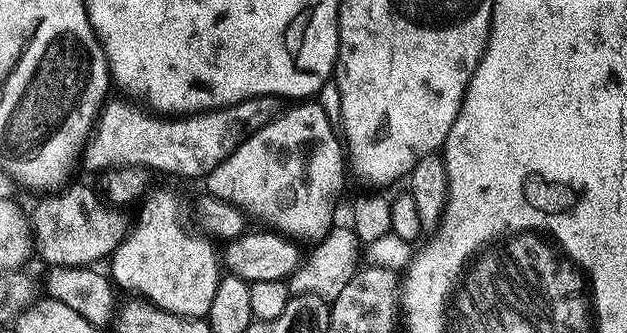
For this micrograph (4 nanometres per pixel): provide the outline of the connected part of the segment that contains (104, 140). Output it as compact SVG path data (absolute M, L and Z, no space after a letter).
M252 97L225 109L206 109L203 113L188 115L158 115L129 101L104 102L83 150L83 165L85 161L87 168L108 171L137 167L154 174L174 173L177 177L204 179L223 159L230 157L245 138L272 121L278 112L278 102L269 97Z

